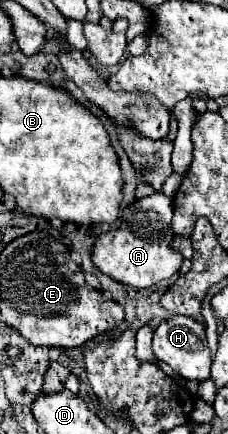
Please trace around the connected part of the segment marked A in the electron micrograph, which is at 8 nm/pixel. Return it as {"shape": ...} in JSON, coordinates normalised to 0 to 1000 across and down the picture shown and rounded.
{"shape":[[[706,442],[566,470],[531,488],[531,521],[425,548],[399,585],[408,608],[452,631],[592,664],[645,664],[706,645],[750,641],[759,631],[776,631],[803,604],[794,585],[741,571],[741,558],[759,548],[750,502],[759,502],[759,461]]]}

